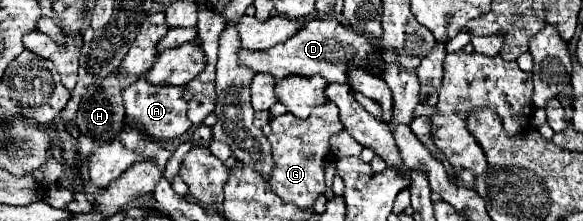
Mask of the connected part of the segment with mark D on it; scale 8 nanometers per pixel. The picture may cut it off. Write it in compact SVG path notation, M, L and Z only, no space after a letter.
M313 19L307 25L303 25L293 37L289 37L283 43L277 43L271 49L265 51L251 51L251 49L241 49L237 53L239 65L245 65L253 69L255 73L269 73L275 77L275 81L281 81L289 75L321 75L327 81L337 81L337 83L347 83L345 71L353 65L365 67L365 51L369 51L371 41L347 27L343 27L337 19Z

